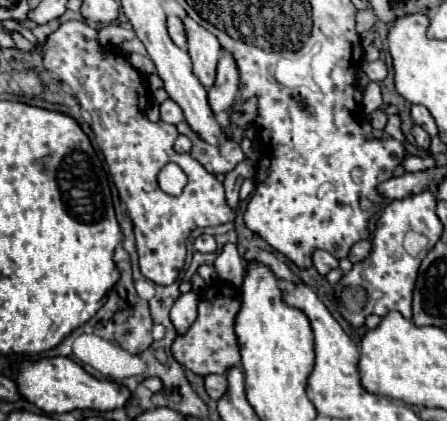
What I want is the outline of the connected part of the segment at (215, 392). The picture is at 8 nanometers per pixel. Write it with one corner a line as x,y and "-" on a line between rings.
223,374
205,376
205,390
213,400
221,398
221,394
225,394
225,376

